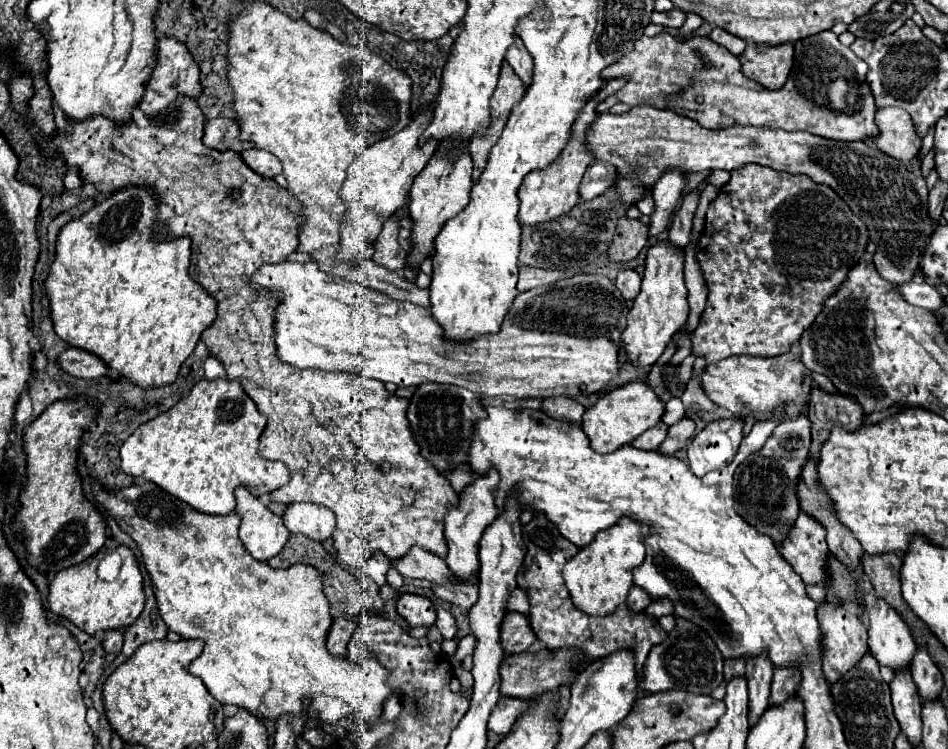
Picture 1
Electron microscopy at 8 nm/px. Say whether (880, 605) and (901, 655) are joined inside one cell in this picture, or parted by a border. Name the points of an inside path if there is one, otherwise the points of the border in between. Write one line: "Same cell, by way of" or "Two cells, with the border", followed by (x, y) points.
Same cell, by way of (882, 613), (884, 636)

